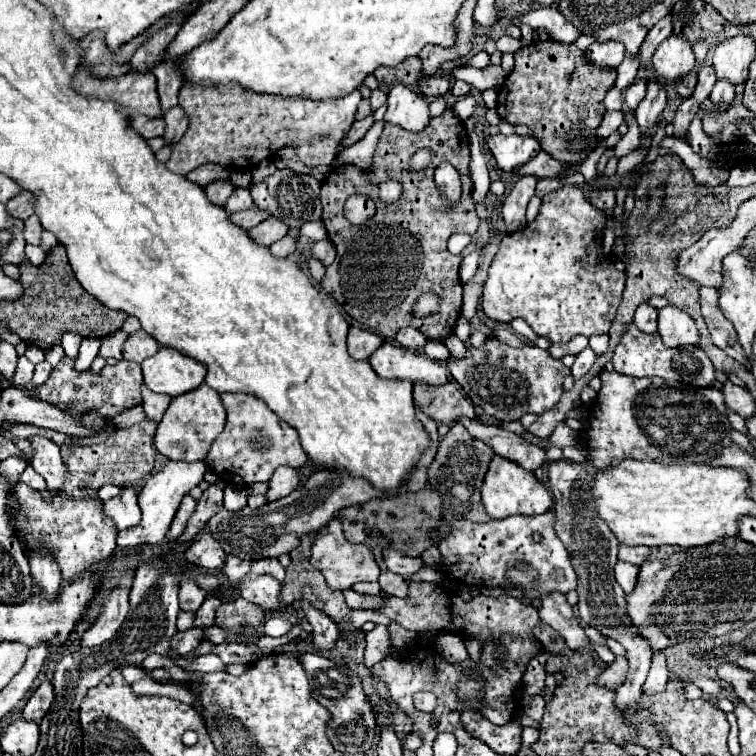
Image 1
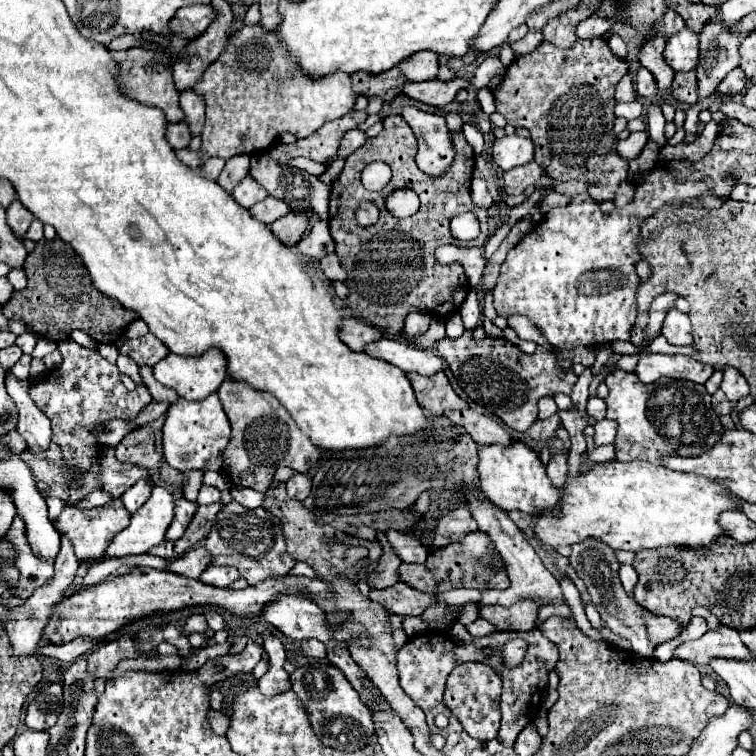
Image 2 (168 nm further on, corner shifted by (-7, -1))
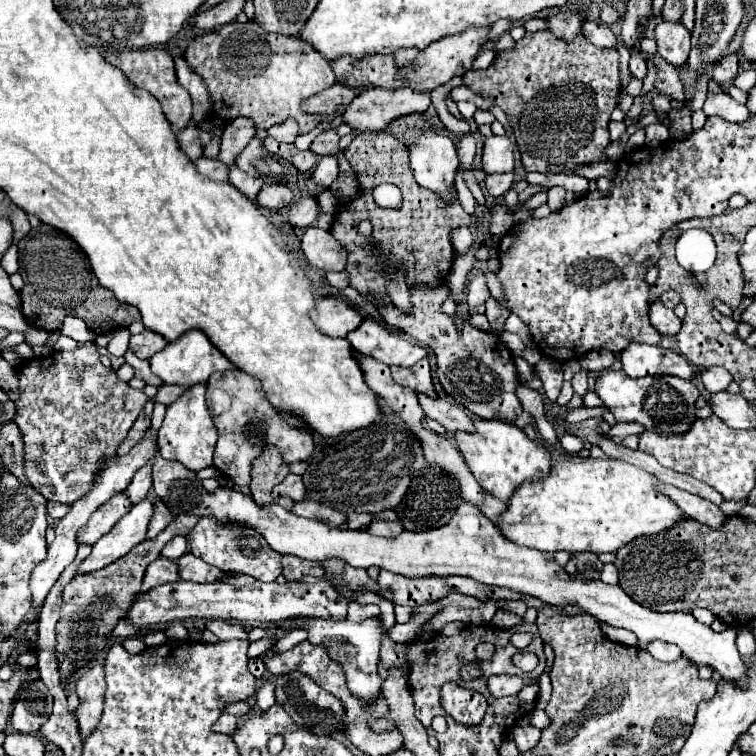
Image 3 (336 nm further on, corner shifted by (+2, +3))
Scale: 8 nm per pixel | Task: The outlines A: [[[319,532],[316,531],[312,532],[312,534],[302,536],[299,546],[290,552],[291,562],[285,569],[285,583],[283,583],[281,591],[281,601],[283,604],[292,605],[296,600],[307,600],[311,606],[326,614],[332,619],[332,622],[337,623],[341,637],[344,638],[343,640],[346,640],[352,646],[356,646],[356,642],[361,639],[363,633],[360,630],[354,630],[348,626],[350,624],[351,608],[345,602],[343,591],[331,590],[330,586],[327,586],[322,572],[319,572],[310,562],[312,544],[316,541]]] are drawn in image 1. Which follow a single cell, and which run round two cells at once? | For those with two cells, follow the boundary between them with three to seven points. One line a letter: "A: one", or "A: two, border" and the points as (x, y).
A: one

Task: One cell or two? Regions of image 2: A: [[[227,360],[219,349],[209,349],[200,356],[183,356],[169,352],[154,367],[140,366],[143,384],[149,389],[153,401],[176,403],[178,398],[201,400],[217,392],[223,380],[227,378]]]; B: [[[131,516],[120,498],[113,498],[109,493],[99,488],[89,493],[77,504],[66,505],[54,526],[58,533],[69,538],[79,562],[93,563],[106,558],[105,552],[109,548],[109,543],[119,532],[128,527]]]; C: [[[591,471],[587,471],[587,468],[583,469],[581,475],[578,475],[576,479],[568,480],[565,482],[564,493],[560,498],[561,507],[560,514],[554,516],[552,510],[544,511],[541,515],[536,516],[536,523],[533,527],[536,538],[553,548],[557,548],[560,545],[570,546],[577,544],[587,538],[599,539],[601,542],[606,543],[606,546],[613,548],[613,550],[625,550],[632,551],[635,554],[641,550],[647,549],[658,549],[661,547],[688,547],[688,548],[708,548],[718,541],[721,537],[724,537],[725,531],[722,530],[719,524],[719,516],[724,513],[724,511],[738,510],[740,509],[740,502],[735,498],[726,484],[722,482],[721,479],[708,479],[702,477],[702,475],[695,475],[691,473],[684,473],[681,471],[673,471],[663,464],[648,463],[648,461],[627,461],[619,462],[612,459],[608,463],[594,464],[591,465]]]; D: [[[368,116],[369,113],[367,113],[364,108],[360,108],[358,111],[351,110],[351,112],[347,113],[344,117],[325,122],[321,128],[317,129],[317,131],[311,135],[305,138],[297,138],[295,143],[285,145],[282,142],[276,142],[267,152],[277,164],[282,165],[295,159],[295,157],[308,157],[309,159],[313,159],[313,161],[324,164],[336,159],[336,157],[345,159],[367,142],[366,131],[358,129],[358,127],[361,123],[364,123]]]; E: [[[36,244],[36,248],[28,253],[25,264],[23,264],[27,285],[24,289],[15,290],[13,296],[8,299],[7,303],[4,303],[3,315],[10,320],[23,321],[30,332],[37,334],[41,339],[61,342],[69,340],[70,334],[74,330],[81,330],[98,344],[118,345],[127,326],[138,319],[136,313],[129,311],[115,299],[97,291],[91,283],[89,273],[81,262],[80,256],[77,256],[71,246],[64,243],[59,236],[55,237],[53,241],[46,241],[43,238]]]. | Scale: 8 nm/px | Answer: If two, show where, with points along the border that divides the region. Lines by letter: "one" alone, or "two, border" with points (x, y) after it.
A: two, border (152, 368), (153, 375), (162, 384), (172, 388), (179, 397)
B: two, border (114, 498), (106, 504), (90, 508), (81, 508), (76, 505)
C: one
D: two, border (357, 128), (350, 129), (340, 139), (336, 156)
E: one

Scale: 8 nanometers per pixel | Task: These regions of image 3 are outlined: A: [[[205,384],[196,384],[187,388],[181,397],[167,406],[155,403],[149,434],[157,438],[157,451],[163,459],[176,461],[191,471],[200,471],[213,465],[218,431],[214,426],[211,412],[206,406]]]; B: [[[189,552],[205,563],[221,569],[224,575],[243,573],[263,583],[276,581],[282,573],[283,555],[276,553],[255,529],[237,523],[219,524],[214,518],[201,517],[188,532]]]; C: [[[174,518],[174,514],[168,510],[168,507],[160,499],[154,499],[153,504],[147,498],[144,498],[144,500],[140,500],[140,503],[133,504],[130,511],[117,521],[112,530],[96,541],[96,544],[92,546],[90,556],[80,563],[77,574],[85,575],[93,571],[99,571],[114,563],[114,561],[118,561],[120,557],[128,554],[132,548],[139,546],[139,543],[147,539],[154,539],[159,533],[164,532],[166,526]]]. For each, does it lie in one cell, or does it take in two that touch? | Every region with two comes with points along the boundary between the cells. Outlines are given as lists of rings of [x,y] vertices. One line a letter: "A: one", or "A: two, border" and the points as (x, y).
A: two, border (167, 406), (162, 421), (156, 436)
B: one
C: two, border (153, 504), (154, 512), (148, 522), (147, 538)

